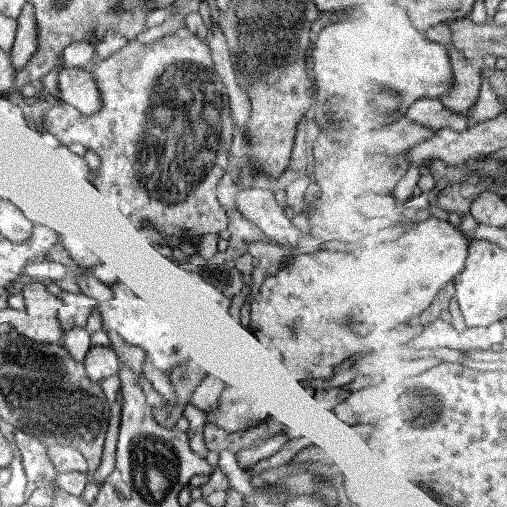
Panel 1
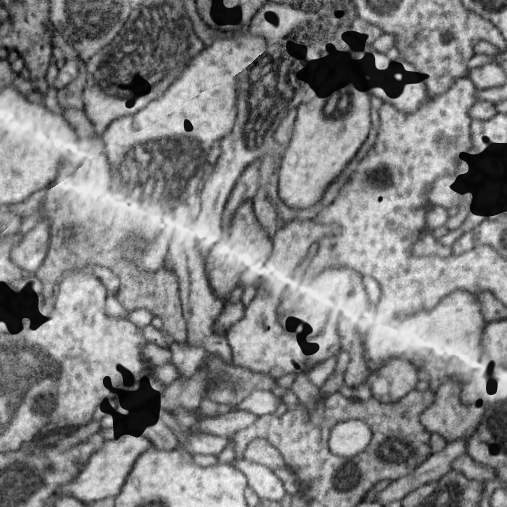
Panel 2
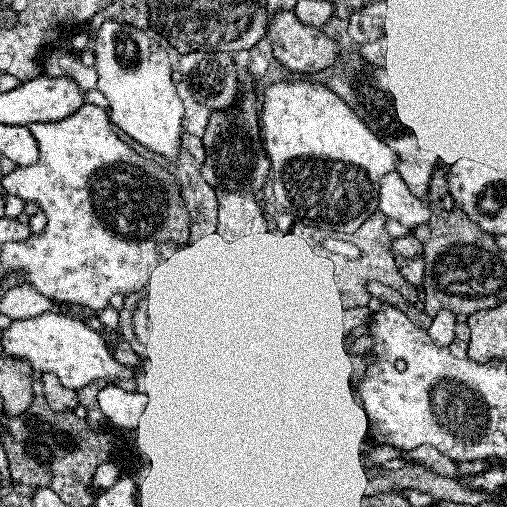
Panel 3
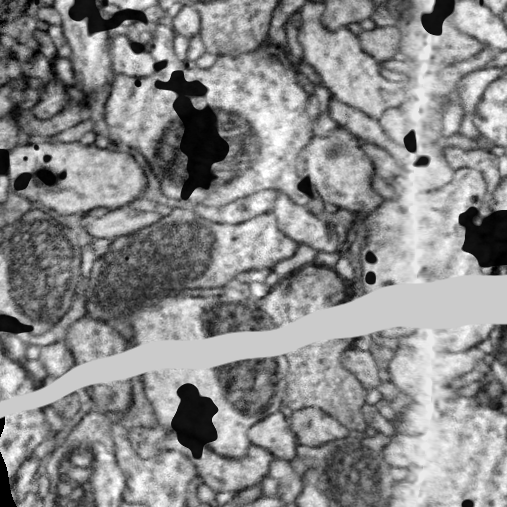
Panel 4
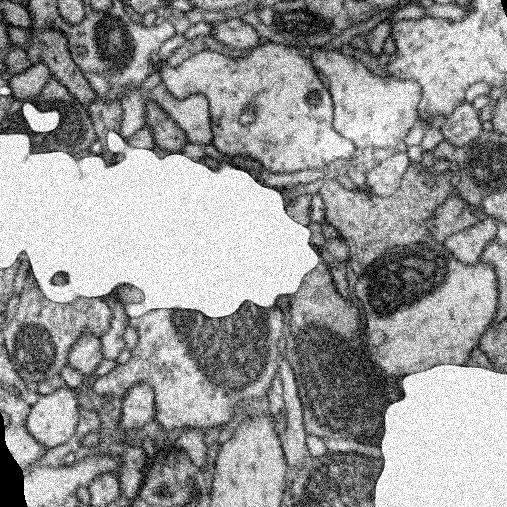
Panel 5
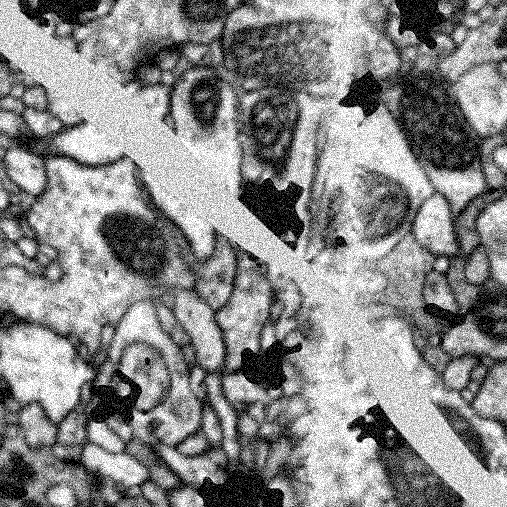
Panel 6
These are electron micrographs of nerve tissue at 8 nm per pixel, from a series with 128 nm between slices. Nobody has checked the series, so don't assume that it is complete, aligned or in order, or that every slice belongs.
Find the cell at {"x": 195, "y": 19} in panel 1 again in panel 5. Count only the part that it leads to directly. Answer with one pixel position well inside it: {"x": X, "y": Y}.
{"x": 278, "y": 409}

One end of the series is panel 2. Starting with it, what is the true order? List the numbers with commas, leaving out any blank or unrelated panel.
2, 6, 3, 4, 5, 1

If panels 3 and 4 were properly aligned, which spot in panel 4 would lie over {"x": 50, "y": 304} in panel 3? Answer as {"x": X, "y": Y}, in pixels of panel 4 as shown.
{"x": 293, "y": 48}

